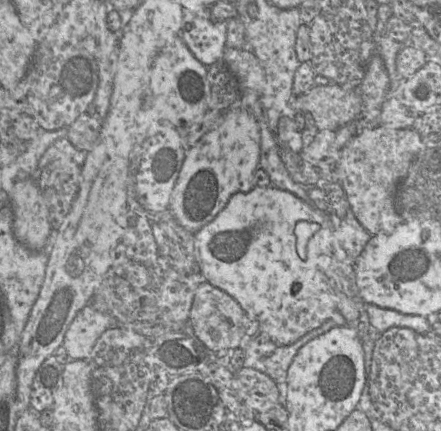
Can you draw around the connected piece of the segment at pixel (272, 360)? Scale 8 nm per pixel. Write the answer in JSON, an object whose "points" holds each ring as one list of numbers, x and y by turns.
{"points":[[335,311,332,317,320,327,310,331,291,345,277,346,270,355,258,354,255,350,254,339,247,338,242,347,244,350,244,367,268,375,278,385,279,403,285,407,287,372,299,349,330,329,345,325,345,318,339,311]]}

